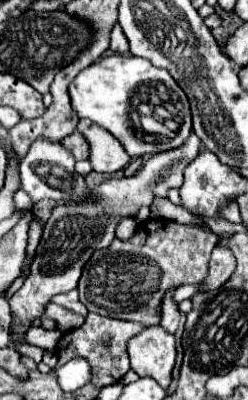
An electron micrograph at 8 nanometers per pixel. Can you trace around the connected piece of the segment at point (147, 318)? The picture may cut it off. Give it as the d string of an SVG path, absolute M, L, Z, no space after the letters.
M150 220L142 224L128 242L116 238L110 248L94 252L78 282L80 302L88 312L106 318L140 322L144 326L160 324L160 306L166 292L182 284L200 282L208 272L208 260L216 242L218 236L202 226Z

